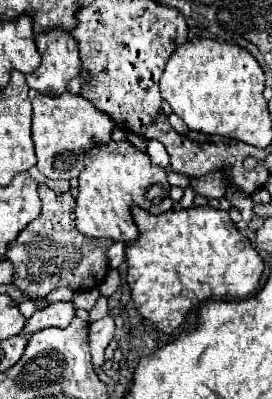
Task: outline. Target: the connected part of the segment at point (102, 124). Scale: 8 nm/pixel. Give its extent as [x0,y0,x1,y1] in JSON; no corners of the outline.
[29,90,113,180]

